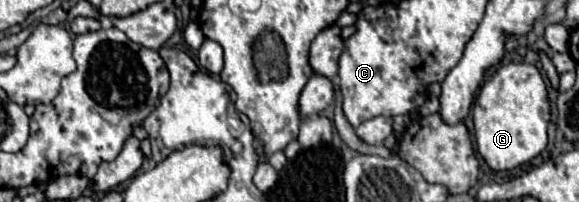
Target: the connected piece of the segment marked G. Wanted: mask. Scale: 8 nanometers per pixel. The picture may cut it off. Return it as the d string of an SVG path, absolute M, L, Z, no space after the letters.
M525 62L503 64L481 86L473 104L477 150L491 170L513 170L531 162L547 148L549 118L551 104L541 72L533 64Z

